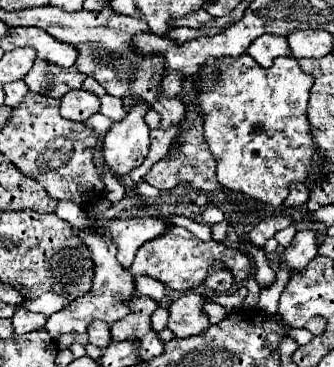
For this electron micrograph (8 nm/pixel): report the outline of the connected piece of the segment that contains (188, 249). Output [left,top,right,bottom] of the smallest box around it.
[130,226,252,292]

